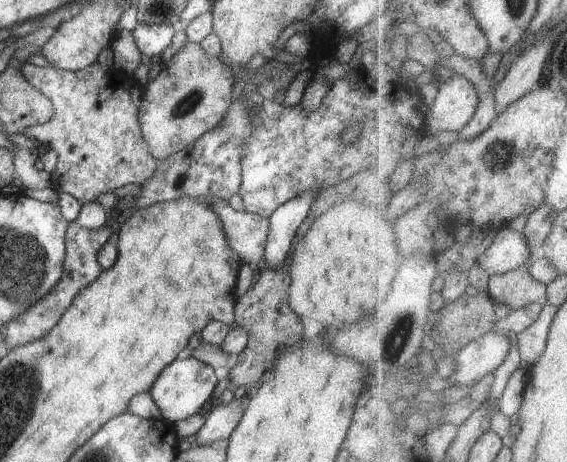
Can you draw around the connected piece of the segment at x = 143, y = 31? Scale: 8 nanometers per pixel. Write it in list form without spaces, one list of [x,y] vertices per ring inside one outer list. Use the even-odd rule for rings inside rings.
[[[137,24],[131,31],[139,51],[147,57],[162,55],[173,41],[177,26],[172,24]]]

